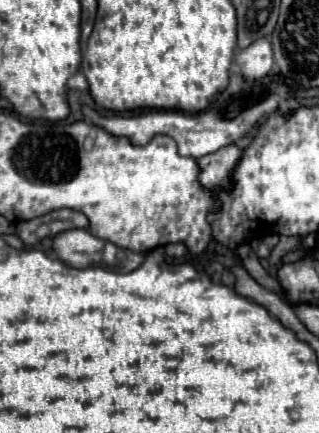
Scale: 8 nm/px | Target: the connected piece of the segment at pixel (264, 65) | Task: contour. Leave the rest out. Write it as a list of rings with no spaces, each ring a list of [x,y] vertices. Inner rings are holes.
[[[258,39],[258,43],[250,43],[246,49],[236,51],[236,63],[242,69],[242,75],[246,79],[260,79],[268,75],[274,63],[272,45],[268,39]]]

